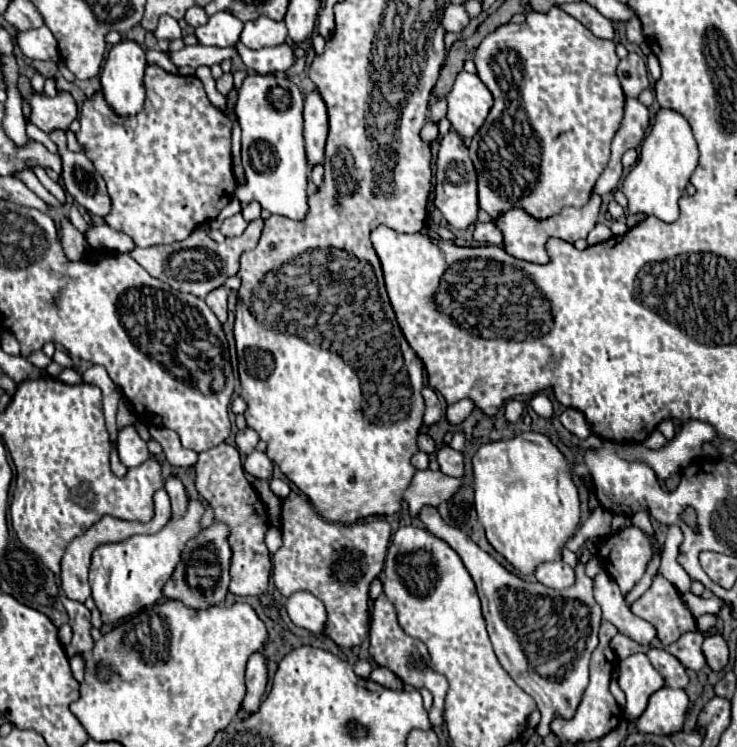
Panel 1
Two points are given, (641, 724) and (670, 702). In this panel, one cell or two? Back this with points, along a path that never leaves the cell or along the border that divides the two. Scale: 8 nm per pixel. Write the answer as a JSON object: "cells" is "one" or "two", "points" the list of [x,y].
{"cells":"one","points":[[660,718]]}

